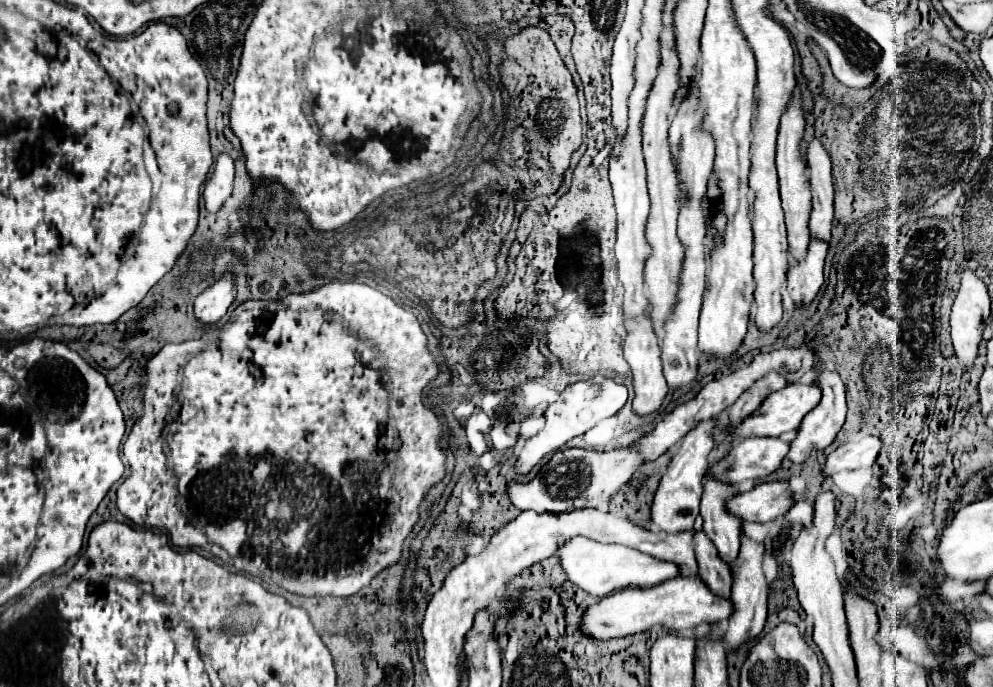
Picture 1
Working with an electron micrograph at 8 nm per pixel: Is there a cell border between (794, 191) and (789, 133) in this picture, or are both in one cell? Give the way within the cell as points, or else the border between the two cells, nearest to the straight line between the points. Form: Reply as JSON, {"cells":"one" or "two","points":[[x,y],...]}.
{"cells":"one","points":[[790,162]]}

